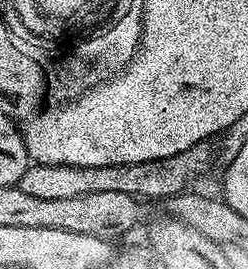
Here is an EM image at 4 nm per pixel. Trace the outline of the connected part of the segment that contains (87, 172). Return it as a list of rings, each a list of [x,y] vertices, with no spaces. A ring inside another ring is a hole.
[[[210,140],[189,147],[177,155],[165,159],[149,159],[145,163],[121,163],[109,167],[77,167],[76,165],[36,165],[28,164],[27,170],[19,180],[18,186],[27,194],[40,199],[73,199],[76,195],[94,195],[101,191],[121,191],[124,195],[146,199],[146,197],[164,197],[170,199],[186,193],[191,185],[217,157],[217,149]]]

